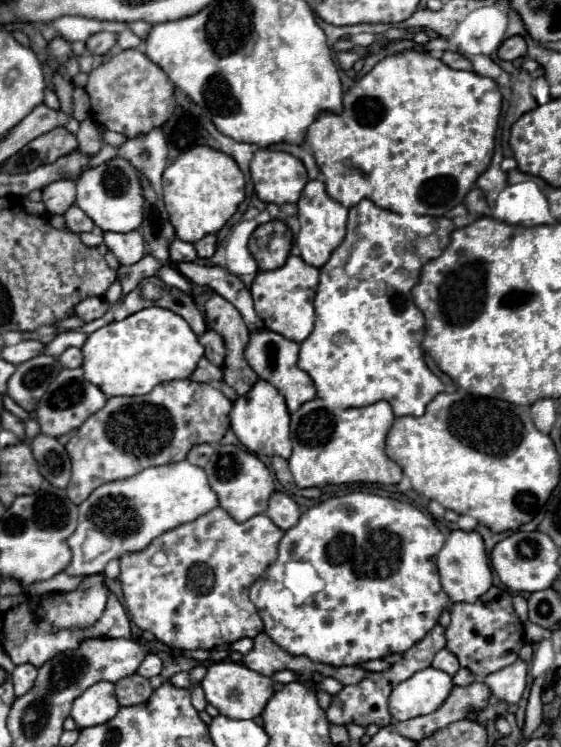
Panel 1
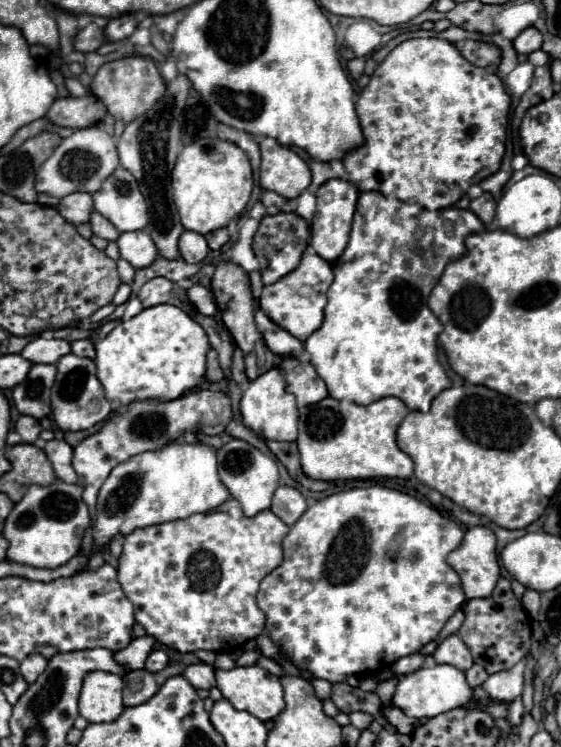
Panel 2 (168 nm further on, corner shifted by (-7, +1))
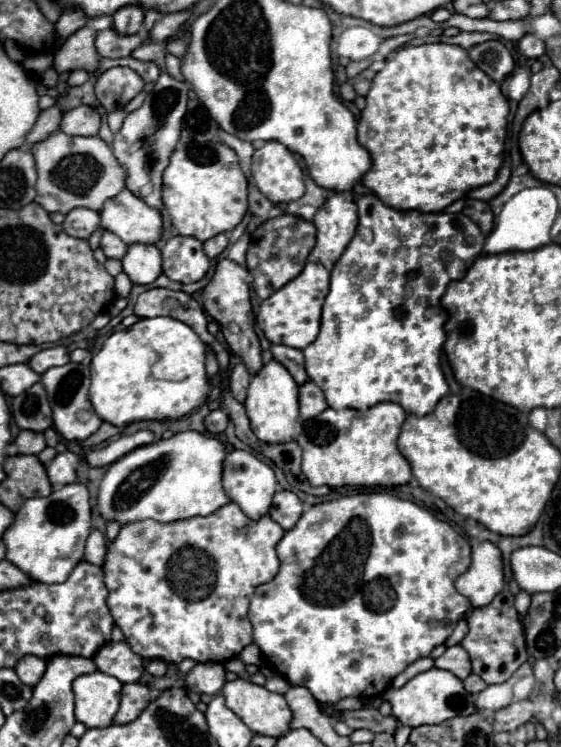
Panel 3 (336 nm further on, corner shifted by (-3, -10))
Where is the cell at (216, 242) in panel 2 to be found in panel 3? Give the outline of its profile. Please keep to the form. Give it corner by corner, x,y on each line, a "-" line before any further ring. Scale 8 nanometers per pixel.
221,233
221,235
205,241
205,243
203,243
203,249
205,249
205,253
207,253
209,259
215,259
219,253
223,253
223,249
225,249
227,245
229,245
229,239
227,239
227,235

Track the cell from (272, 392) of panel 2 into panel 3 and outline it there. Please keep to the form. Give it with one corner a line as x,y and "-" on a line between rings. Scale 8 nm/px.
273,359
267,361
263,369
251,379
251,385
247,389
245,409
251,421
251,429
255,431
259,441
279,445
279,443
289,443
295,439
295,419
299,415
297,389
299,385
293,381
289,371

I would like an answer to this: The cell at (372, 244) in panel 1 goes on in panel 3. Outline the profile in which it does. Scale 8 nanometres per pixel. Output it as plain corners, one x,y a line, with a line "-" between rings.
353,193
351,197
353,197
353,201
357,203
357,209
359,209
357,211
359,213
357,233
355,233
355,237
347,245
345,253
339,257
339,261
335,263
335,267
331,271
331,289
329,289
329,295
325,297
325,303
323,303
321,331
319,331
317,339
309,347
303,349
303,353
305,353
305,369
307,369
309,379
317,387
321,387
321,391
325,393
325,399
327,399
329,407
335,407
335,409
347,409
347,407
351,407
351,409
357,409
357,411
367,411
367,407
373,407
375,403
391,401
391,403
399,403
407,413
423,417
427,413
431,413
435,409
435,405
439,403
439,399
443,399
449,393
449,387
445,383
443,371
439,367
439,353
441,353
441,347
443,347
445,337
447,337
445,331
443,331
443,323
447,319
447,313
441,307
439,299
445,293
447,283
455,281
455,279
463,279
465,273
467,273
467,269
471,267
473,259
477,255
481,255
483,243
485,243
485,235
463,213
455,213
455,215
453,213
435,213
433,223
429,221
429,225
427,225
425,223
425,215
419,213
419,211
407,211
407,213
395,211
395,209
383,205
375,195
369,195
369,193

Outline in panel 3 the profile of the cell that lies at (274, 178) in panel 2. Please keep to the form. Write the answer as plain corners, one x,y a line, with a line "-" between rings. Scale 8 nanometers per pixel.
267,141
255,151
251,171
257,189
273,203
297,201
305,193
301,167
293,153
277,141

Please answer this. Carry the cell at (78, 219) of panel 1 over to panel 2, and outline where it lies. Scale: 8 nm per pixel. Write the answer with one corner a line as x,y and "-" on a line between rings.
93,212
93,214
91,214
91,226
93,226
93,234
95,234
95,236
101,236
101,238
105,238
105,240
109,240
109,242
117,240
119,234
121,234
117,228
113,228
113,224
111,224
107,218
101,216
99,212

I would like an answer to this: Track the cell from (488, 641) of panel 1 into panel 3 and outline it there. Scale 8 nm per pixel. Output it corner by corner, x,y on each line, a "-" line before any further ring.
503,589
487,607
473,609
467,615
469,631
461,641
461,647
469,653
473,673
479,675
485,683
503,683
507,681
525,661
527,661
527,647
523,643
523,625
519,613
513,605
513,593

